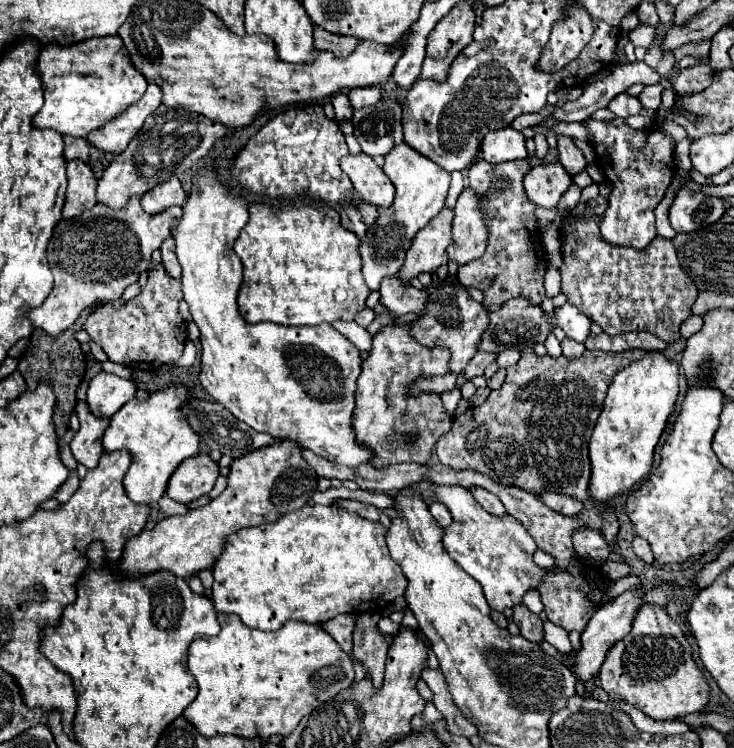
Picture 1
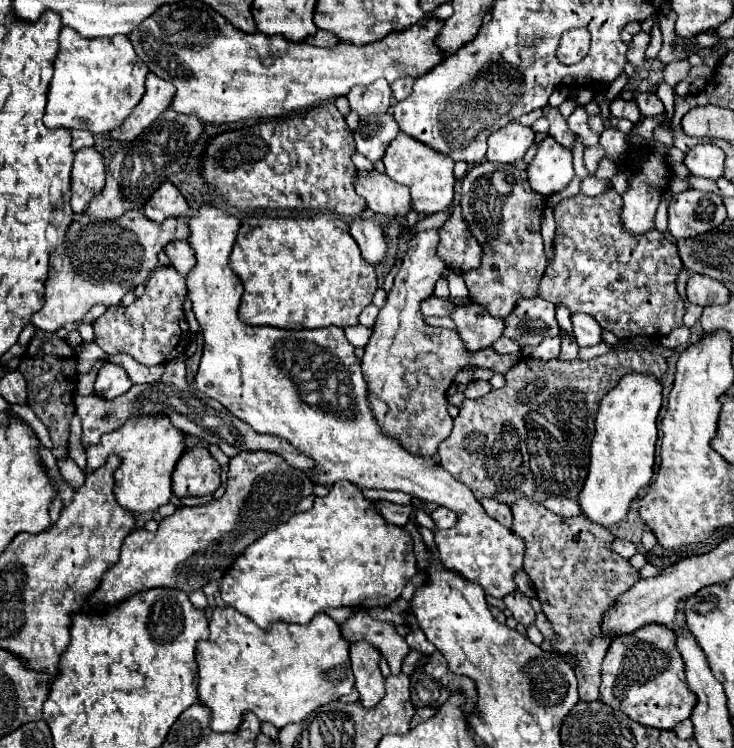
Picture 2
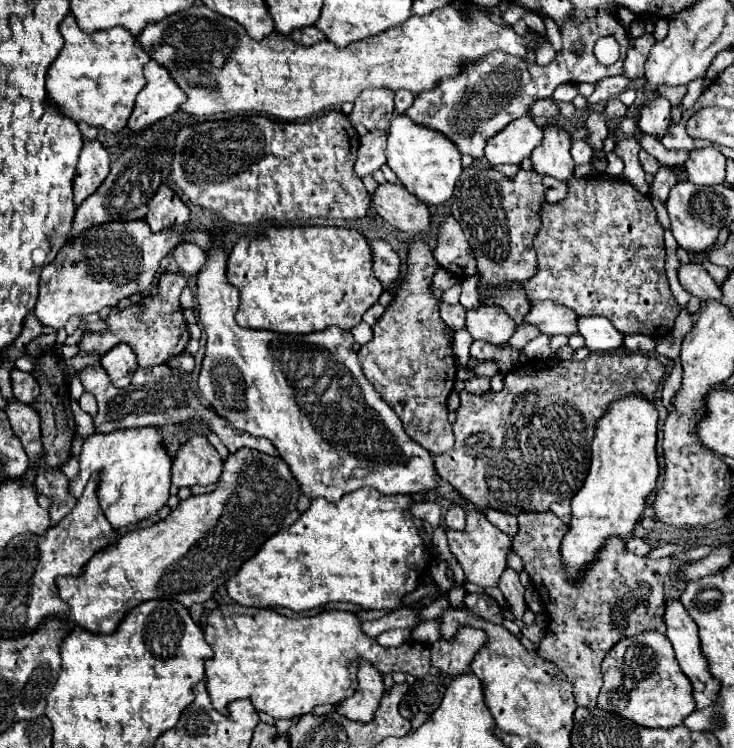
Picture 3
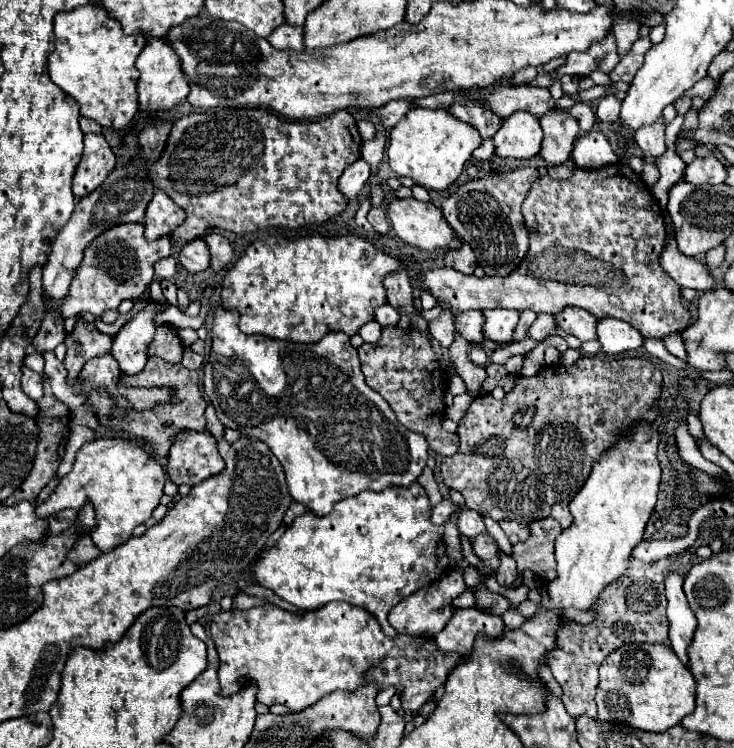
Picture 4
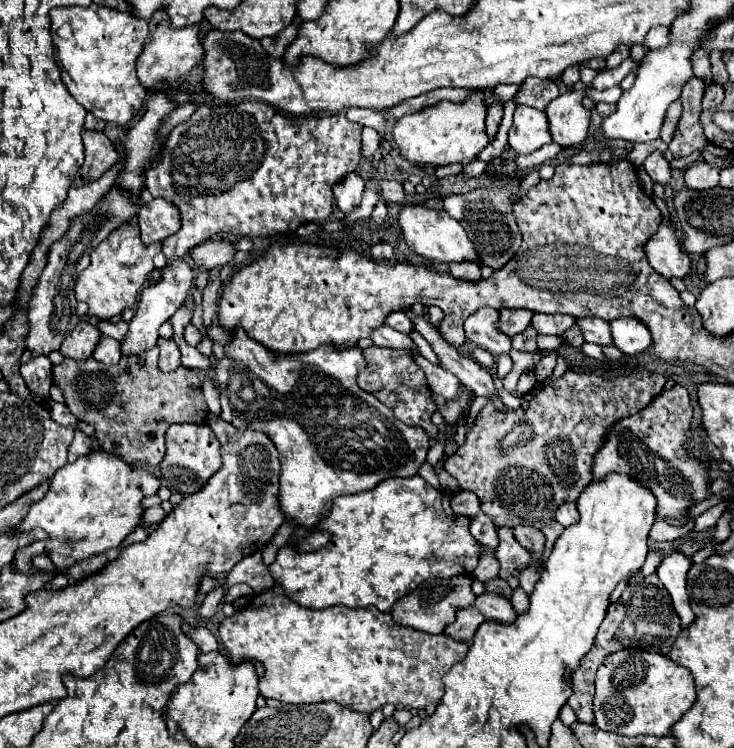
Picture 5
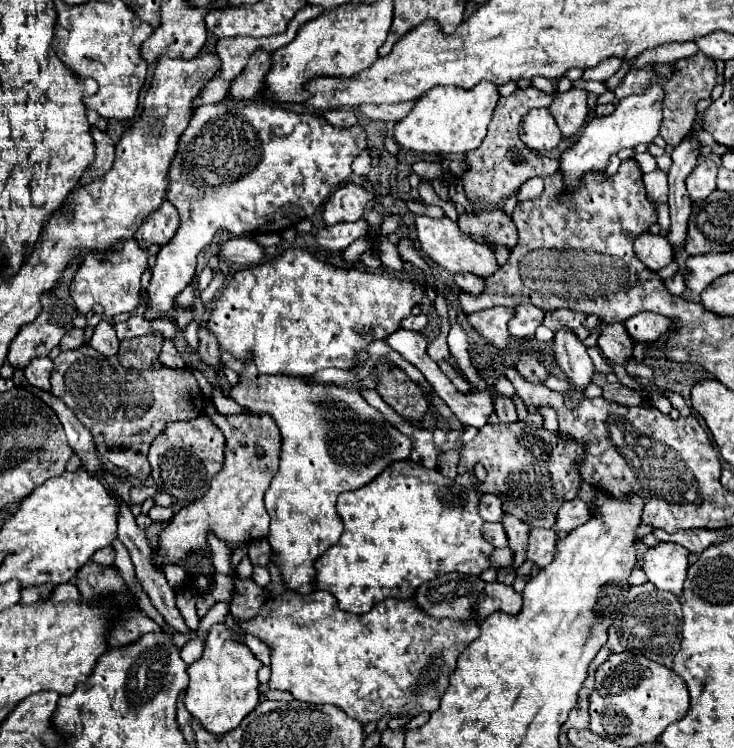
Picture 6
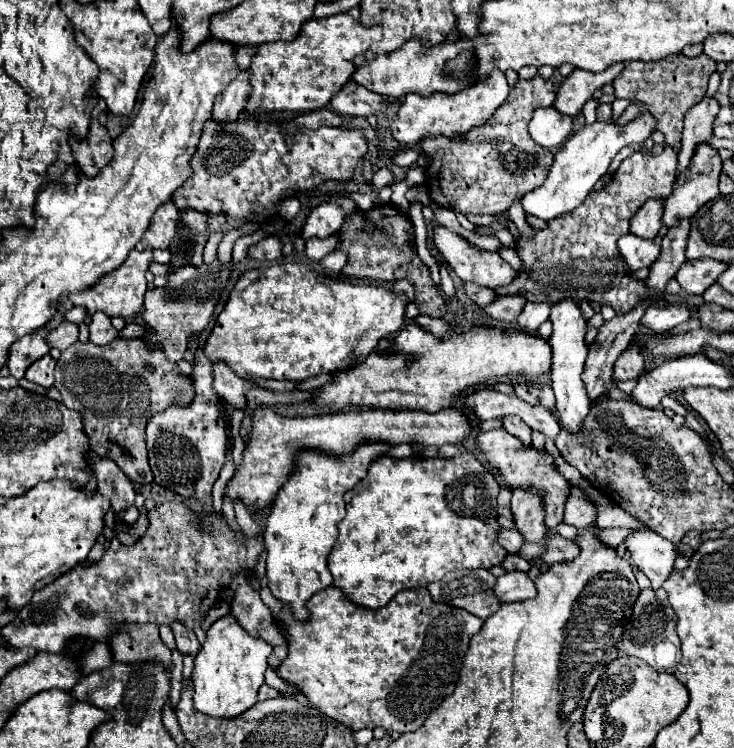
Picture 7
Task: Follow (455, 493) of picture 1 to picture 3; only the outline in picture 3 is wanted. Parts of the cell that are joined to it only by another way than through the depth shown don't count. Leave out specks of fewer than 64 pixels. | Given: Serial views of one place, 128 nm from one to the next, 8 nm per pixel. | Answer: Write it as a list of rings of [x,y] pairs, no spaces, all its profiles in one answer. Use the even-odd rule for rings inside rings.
[[[212,242],[212,248],[208,252],[208,262],[204,264],[204,268],[198,274],[198,316],[204,324],[206,336],[208,336],[208,344],[206,344],[206,356],[202,360],[202,370],[198,376],[198,388],[202,392],[202,396],[210,402],[210,406],[216,410],[216,414],[224,420],[228,420],[234,428],[240,428],[244,432],[250,432],[252,436],[262,436],[268,438],[274,448],[278,450],[278,456],[288,464],[292,476],[298,480],[300,484],[300,492],[304,496],[308,496],[310,500],[316,498],[326,498],[328,502],[336,502],[340,500],[344,494],[350,494],[362,486],[372,486],[382,494],[416,494],[416,492],[430,492],[432,488],[436,488],[436,480],[434,480],[434,462],[428,450],[420,448],[420,444],[416,444],[412,438],[408,438],[408,434],[404,432],[400,418],[396,416],[396,412],[382,400],[382,396],[372,388],[372,384],[368,382],[368,378],[364,376],[360,364],[358,364],[358,356],[354,352],[354,336],[348,330],[340,330],[336,326],[326,328],[322,332],[314,332],[314,334],[304,334],[304,336],[294,336],[294,334],[276,334],[276,332],[268,332],[268,330],[248,330],[248,328],[240,328],[234,320],[234,314],[240,306],[240,298],[238,298],[238,290],[228,284],[226,280],[226,252],[222,252],[222,248]],[[468,514],[466,530],[446,531],[445,534],[448,536],[450,552],[458,558],[468,582],[478,584],[482,588],[498,586],[498,578],[506,570],[506,554],[512,544],[512,540],[504,532],[500,532],[494,524],[490,524],[484,514]]]

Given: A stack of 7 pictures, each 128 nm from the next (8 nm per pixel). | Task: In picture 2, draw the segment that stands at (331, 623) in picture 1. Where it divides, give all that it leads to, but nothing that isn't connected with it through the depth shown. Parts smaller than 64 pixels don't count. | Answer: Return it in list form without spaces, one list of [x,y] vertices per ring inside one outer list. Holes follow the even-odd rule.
[[[358,612],[348,618],[340,628],[346,640],[366,640],[374,644],[386,656],[392,674],[400,674],[400,670],[396,670],[396,664],[402,664],[402,658],[410,652],[410,648],[406,640],[394,630],[394,622],[372,620],[366,612]]]

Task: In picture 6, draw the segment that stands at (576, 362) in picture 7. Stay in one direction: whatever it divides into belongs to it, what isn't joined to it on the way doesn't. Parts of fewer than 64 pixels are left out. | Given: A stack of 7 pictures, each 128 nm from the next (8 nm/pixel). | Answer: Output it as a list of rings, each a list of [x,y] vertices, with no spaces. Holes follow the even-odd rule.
[[[562,326],[560,330],[554,332],[552,352],[558,368],[566,374],[566,380],[570,382],[568,398],[572,406],[578,408],[580,400],[584,398],[584,390],[592,384],[594,376],[594,364],[586,354],[586,346],[574,330]]]

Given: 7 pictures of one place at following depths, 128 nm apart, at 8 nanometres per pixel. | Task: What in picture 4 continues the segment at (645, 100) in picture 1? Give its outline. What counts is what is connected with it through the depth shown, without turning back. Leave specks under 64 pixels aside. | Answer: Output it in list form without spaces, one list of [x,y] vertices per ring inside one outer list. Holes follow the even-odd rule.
[[[706,77],[698,81],[692,88],[690,88],[690,90],[687,90],[685,93],[687,93],[687,97],[689,98],[700,96],[707,101],[714,95],[717,85],[718,81]],[[660,118],[660,124],[652,124],[650,128],[640,128],[640,132],[634,134],[634,140],[638,148],[642,150],[642,156],[622,158],[619,162],[630,166],[634,172],[642,174],[644,164],[656,166],[656,158],[664,154],[666,144],[664,144],[664,120]]]

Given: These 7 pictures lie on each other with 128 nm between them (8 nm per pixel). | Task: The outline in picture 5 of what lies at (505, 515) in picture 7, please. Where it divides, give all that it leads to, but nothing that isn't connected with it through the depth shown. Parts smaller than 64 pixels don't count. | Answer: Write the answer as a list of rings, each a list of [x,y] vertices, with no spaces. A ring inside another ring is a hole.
[[[460,490],[456,492],[456,496],[452,498],[452,508],[458,512],[458,514],[464,514],[464,516],[470,516],[474,518],[474,514],[480,512],[480,498],[468,490]]]

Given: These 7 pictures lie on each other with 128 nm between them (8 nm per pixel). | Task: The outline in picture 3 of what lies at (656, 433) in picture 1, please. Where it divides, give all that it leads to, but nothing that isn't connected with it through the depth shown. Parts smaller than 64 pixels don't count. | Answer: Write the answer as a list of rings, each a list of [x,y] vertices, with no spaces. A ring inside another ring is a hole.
[[[628,396],[610,404],[606,416],[596,424],[590,472],[580,492],[572,498],[570,530],[560,544],[562,566],[570,584],[576,586],[582,580],[584,572],[598,560],[608,538],[624,538],[634,532],[660,474],[656,460],[656,432],[658,412],[652,402],[640,396]]]

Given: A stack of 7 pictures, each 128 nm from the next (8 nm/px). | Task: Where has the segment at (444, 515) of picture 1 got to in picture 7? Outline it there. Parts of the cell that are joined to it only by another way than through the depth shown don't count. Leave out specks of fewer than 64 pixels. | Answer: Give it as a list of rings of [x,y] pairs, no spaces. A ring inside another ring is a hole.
[[[506,528],[500,530],[498,540],[500,540],[500,544],[504,544],[504,548],[506,548],[510,554],[516,554],[516,552],[522,548],[522,544],[524,544],[524,538],[522,538],[520,532],[516,532],[516,530],[506,530]]]

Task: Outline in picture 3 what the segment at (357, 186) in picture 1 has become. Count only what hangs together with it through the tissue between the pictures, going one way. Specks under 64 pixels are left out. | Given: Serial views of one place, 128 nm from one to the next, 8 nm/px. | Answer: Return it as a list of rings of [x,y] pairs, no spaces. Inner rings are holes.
[[[380,184],[372,196],[372,202],[376,212],[394,228],[414,236],[432,232],[432,214],[428,206],[406,188]]]

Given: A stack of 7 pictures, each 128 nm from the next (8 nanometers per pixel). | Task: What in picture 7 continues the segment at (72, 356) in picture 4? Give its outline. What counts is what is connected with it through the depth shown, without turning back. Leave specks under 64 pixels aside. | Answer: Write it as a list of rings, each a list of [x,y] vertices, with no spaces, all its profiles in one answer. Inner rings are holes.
[[[62,320],[58,328],[54,328],[54,330],[50,330],[46,334],[46,340],[48,340],[48,346],[50,348],[66,350],[68,346],[72,346],[78,340],[78,326],[74,322]]]

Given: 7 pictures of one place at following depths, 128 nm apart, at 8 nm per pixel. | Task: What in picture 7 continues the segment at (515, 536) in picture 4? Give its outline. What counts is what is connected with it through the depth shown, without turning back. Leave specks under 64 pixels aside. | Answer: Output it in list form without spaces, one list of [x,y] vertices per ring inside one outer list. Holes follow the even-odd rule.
[[[550,532],[550,540],[548,540],[548,550],[542,556],[542,560],[546,564],[556,564],[556,562],[566,562],[566,560],[574,560],[576,554],[580,554],[580,546],[576,546],[576,542],[562,538],[554,532]]]

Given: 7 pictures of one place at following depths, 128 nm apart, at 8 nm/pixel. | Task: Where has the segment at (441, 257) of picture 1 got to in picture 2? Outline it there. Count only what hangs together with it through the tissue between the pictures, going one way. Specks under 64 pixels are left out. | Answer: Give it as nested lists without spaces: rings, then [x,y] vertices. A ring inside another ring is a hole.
[[[424,230],[418,232],[406,250],[404,262],[400,272],[396,274],[394,286],[388,292],[388,300],[382,306],[376,324],[372,326],[372,336],[364,348],[364,358],[362,358],[362,372],[368,382],[368,392],[370,392],[370,404],[372,410],[376,410],[376,418],[380,420],[380,426],[386,434],[396,438],[408,452],[422,454],[422,456],[434,456],[438,452],[440,442],[444,442],[450,436],[452,430],[452,418],[448,414],[448,402],[446,402],[446,390],[454,384],[454,376],[464,368],[464,366],[482,366],[490,368],[492,372],[506,374],[518,360],[518,356],[512,354],[498,354],[494,348],[482,348],[478,352],[468,352],[462,338],[448,328],[434,328],[424,322],[424,314],[420,310],[420,304],[428,300],[428,296],[434,294],[436,280],[444,274],[446,264],[436,256],[436,244],[438,244],[438,230]]]

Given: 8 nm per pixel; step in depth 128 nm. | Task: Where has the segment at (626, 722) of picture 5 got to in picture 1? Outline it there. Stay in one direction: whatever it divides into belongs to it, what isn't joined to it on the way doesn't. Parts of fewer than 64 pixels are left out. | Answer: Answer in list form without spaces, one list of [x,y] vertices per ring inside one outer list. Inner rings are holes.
[[[640,608],[632,632],[616,642],[600,668],[600,688],[616,704],[630,704],[652,720],[678,720],[708,704],[708,684],[692,658],[690,642],[664,608]]]

